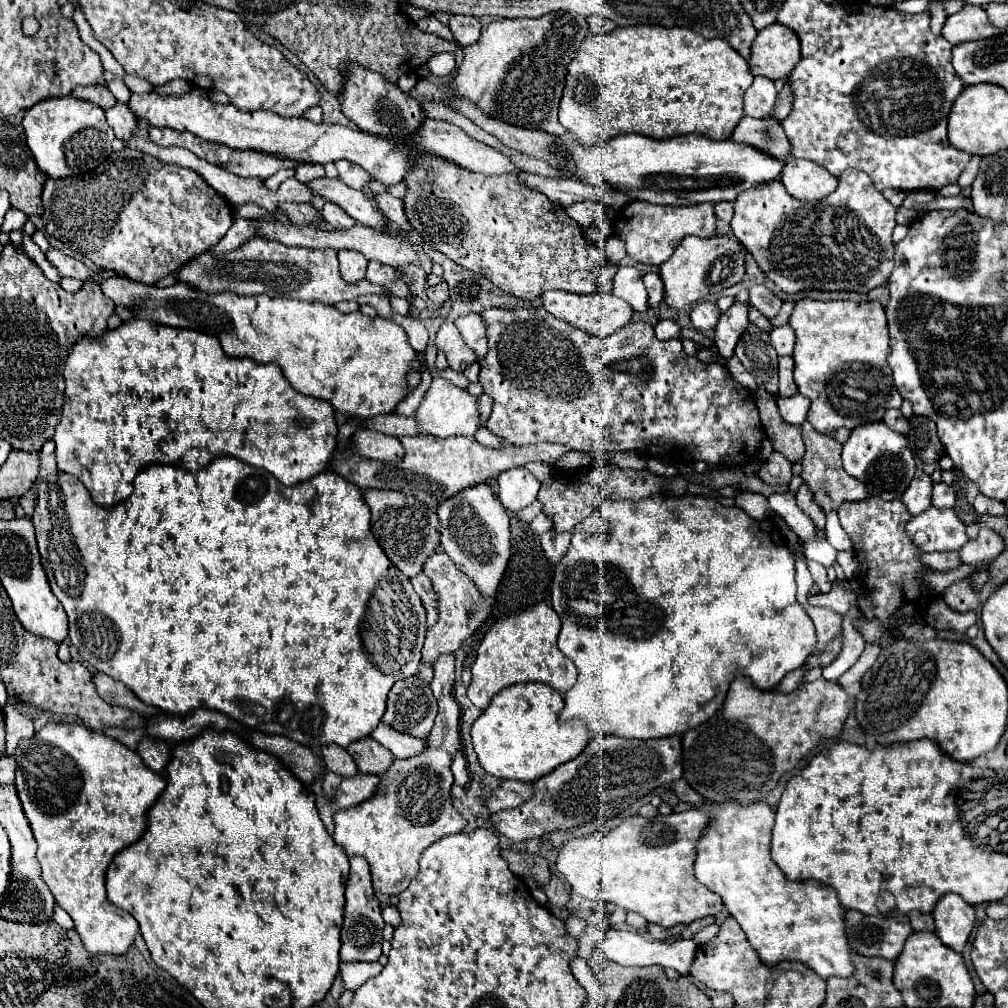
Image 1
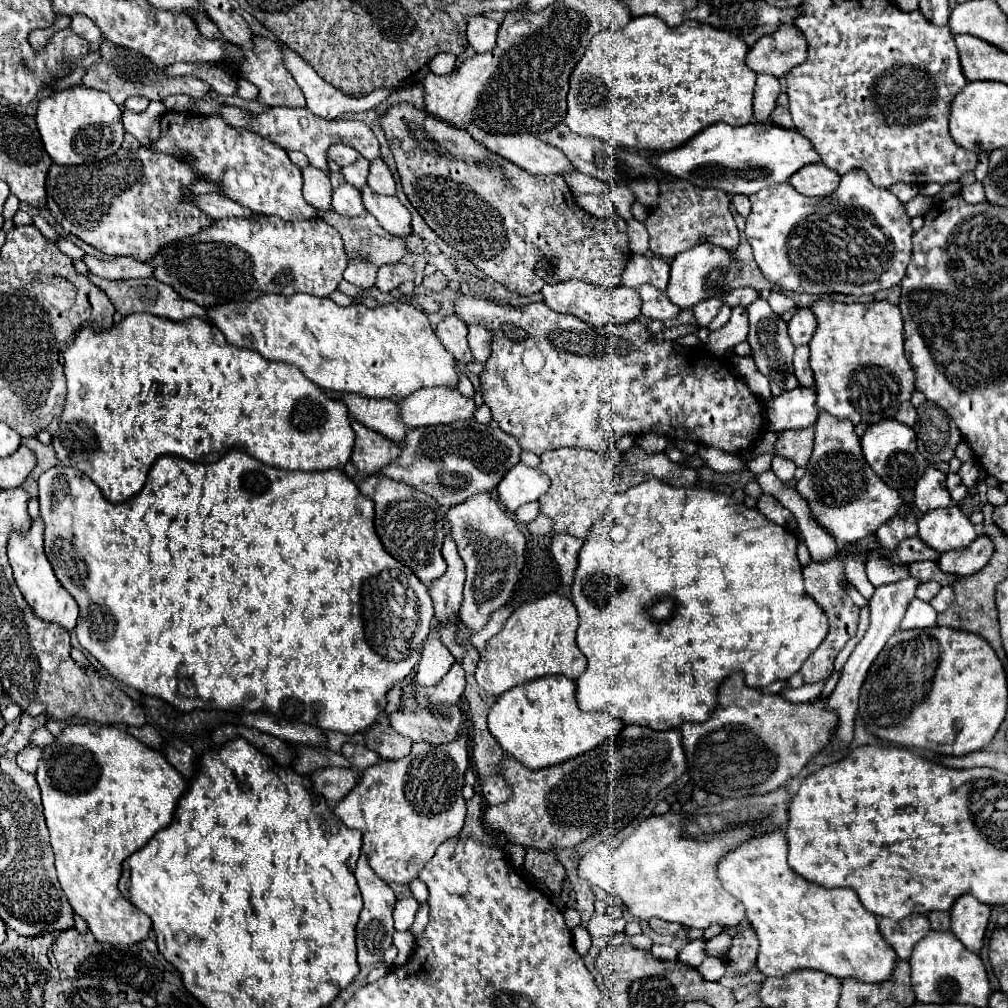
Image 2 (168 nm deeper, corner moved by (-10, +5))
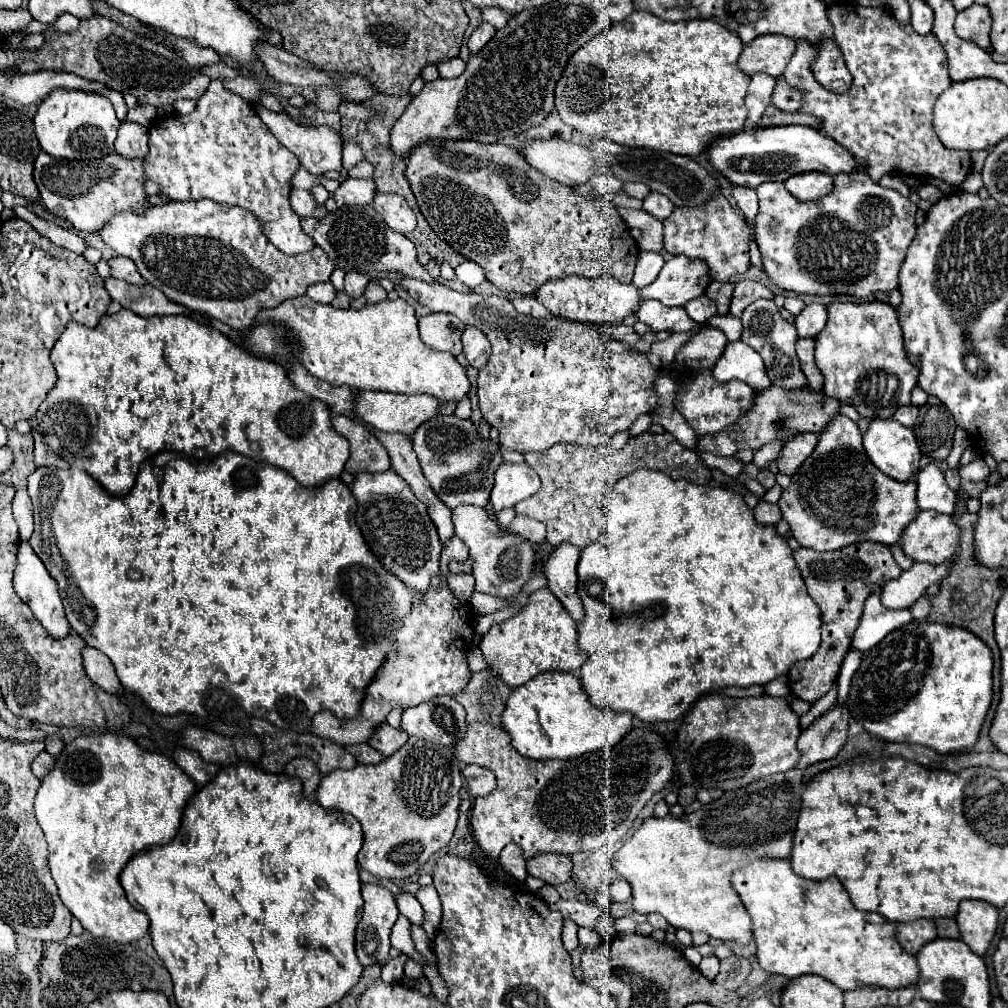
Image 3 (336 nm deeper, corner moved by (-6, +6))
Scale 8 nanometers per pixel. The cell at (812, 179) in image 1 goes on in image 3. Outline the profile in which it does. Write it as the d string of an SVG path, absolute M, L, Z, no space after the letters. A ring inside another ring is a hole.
M803 172L799 176L791 176L785 186L795 198L811 202L819 200L821 196L827 196L833 190L833 178L821 172Z

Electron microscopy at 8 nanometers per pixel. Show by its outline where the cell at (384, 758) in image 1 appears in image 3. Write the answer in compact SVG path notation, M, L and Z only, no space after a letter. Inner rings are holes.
M385 722L385 724L381 724L381 726L371 734L369 744L371 744L373 748L377 748L383 756L391 756L391 754L395 754L395 752L407 742L407 738L409 738L407 732L397 730L397 728L393 728L393 726L389 726L389 724Z

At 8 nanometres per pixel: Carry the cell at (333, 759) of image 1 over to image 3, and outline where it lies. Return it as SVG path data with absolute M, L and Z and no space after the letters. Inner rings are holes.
M353 744L353 746L345 746L345 748L361 764L379 764L383 760L383 754L379 750L375 750L375 748L371 748L369 744Z

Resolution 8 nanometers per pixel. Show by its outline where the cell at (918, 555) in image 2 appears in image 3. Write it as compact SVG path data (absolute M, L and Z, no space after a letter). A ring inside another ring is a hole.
M879 542L851 544L847 548L839 548L839 552L815 552L811 548L799 548L793 552L793 558L801 570L809 596L813 596L823 614L823 638L819 650L811 658L801 660L789 668L789 688L793 696L813 704L829 692L839 674L841 662L851 644L851 636L857 628L859 616L863 614L865 598L873 592L879 592L887 580L897 578L901 568L897 566L889 546Z

